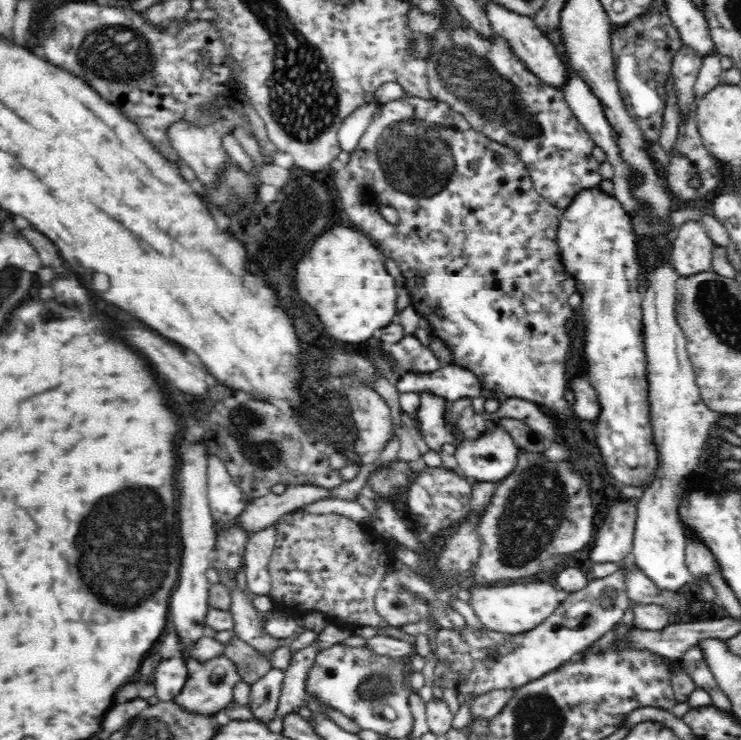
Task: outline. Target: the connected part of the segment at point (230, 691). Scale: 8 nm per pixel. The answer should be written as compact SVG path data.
M222 654L212 660L200 663L198 670L189 674L182 693L175 697L174 702L190 714L198 712L205 715L215 715L233 704L235 700L234 687L238 682L243 681L238 673L238 665Z

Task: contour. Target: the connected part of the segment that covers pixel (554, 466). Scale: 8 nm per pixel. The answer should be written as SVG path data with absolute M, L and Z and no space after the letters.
M520 449L516 466L506 478L497 482L492 500L486 512L479 518L477 538L480 540L480 561L471 572L467 583L486 585L500 581L525 579L537 575L546 560L562 553L582 550L594 536L594 516L596 508L592 502L590 486L576 464L564 461L550 461L544 453Z

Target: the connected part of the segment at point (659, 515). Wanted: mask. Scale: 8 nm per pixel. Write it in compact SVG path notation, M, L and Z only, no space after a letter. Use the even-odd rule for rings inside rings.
M670 253L667 259L644 269L640 268L649 287L642 298L645 355L648 358L649 413L653 436L658 436L658 448L662 448L662 472L658 480L649 484L638 504L635 505L634 546L631 560L647 579L656 584L658 591L676 592L685 584L701 588L700 582L689 572L685 564L687 535L682 536L682 524L678 524L678 488L690 472L698 472L698 452L715 423L718 412L708 408L702 400L695 371L686 350L686 337L676 319L677 275L672 267Z

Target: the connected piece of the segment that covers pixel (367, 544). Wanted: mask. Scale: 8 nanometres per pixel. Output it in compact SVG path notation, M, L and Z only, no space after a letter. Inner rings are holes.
M296 510L295 512L286 513L284 516L281 516L276 523L276 527L278 527L278 536L276 536L276 544L275 549L270 557L270 564L268 564L268 571L270 571L270 579L272 579L272 590L270 590L270 594L268 595L275 603L283 604L286 608L289 609L301 609L305 611L318 611L325 613L327 616L340 616L336 620L344 622L356 622L358 626L372 626L372 627L386 627L386 625L382 618L378 616L375 608L375 596L378 593L379 585L382 580L384 580L384 576L386 576L386 572L388 572L388 560L392 560L391 556L388 556L388 552L378 552L376 550L376 544L372 542L372 540L366 540L366 534L358 528L358 523L351 518L348 518L342 514L320 514L318 516L314 516L313 514L304 514L303 512L299 512Z

